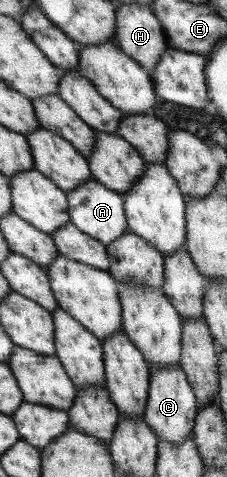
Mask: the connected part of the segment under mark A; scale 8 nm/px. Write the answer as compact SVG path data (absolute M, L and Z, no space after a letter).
M94 178L85 180L73 190L65 192L65 194L68 202L69 223L89 238L98 240L104 247L128 230L122 195L105 188Z

